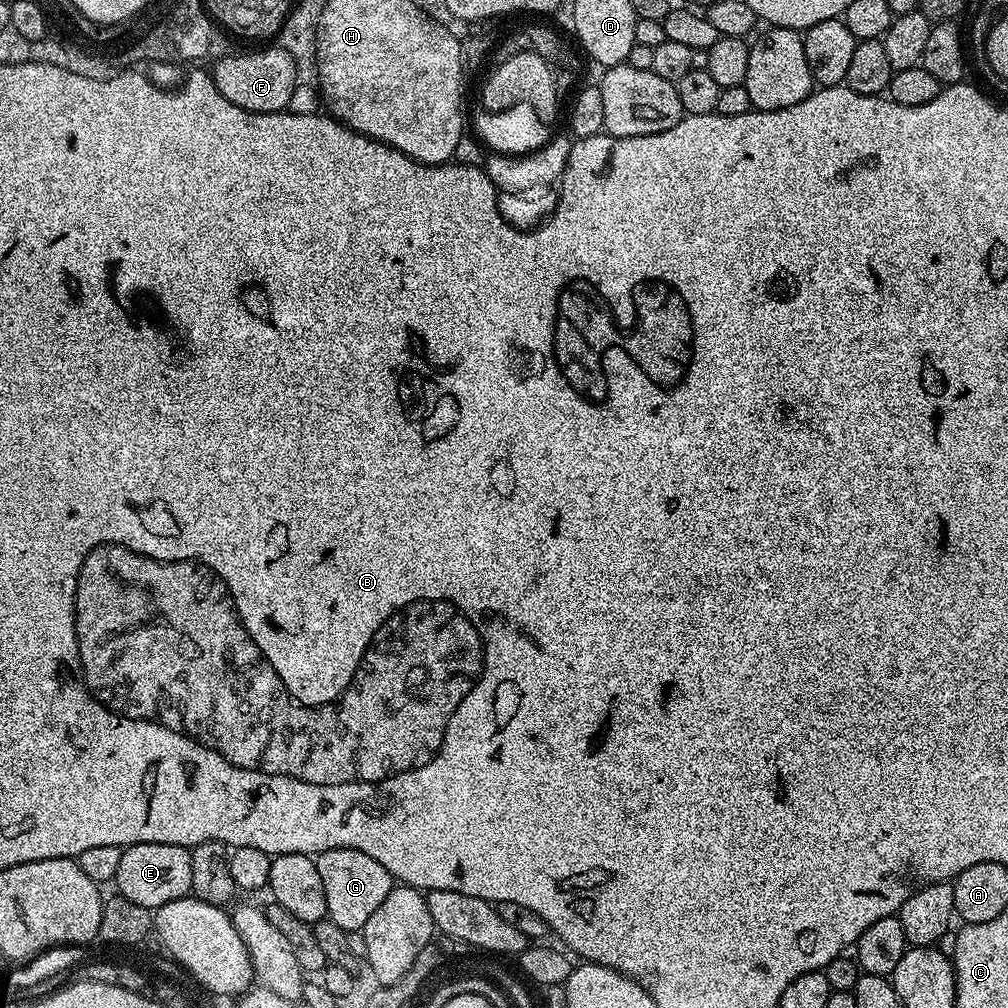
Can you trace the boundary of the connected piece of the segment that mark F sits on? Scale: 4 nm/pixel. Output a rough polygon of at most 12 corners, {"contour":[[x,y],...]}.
{"contour":[[285,54],[217,59],[218,94],[247,112],[282,112],[298,92]]}

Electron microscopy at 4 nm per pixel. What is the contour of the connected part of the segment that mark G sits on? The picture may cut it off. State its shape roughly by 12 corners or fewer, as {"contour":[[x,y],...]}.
{"contour":[[362,850],[315,857],[327,919],[363,930],[394,887]]}

